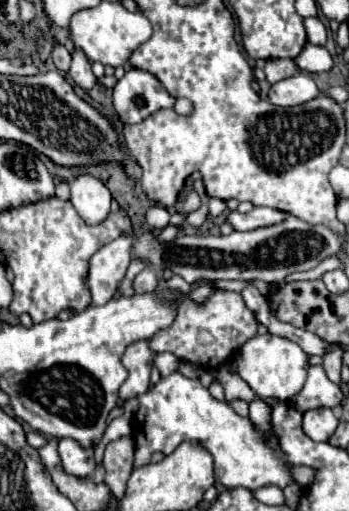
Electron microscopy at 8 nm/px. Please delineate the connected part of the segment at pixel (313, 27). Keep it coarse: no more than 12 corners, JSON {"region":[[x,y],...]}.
{"region":[[307,17],[311,43],[325,45],[327,33],[319,19]]}

